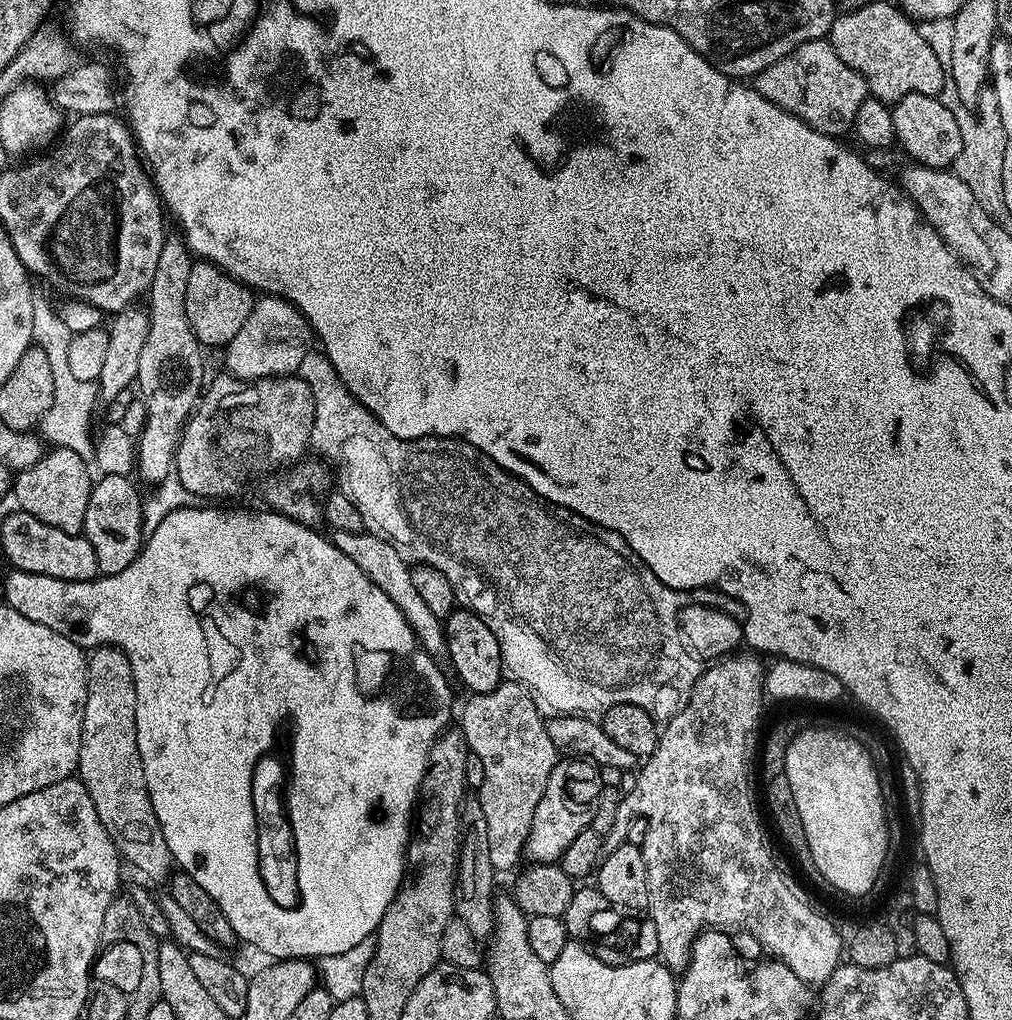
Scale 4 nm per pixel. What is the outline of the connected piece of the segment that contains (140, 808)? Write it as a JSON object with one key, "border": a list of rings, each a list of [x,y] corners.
{"border":[[[101,646],[88,656],[88,693],[80,735],[78,779],[84,783],[86,790],[90,790],[90,798],[94,798],[94,810],[98,810],[98,818],[108,831],[110,839],[116,843],[121,857],[127,863],[129,860],[142,875],[149,876],[152,880],[167,881],[173,871],[174,861],[166,846],[166,838],[162,838],[162,826],[158,826],[158,818],[150,802],[142,758],[138,754],[134,674],[130,670],[126,654],[120,648]]]}

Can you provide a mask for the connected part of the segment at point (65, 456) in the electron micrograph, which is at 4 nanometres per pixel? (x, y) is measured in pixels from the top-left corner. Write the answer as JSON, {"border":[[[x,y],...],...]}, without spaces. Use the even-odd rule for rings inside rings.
{"border":[[[53,447],[45,451],[41,460],[15,477],[15,507],[66,534],[81,535],[86,518],[86,502],[90,502],[94,483],[94,476],[88,473],[88,465],[87,459],[70,449]]]}

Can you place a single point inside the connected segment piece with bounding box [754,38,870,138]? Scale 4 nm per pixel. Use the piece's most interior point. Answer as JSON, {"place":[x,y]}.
{"place":[812,83]}

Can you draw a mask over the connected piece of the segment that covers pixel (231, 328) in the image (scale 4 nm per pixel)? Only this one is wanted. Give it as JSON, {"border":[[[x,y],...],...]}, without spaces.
{"border":[[[207,262],[193,263],[190,278],[186,281],[186,318],[192,327],[192,333],[199,338],[205,349],[223,349],[242,330],[242,322],[250,318],[254,303],[253,289],[230,278],[215,264]]]}

